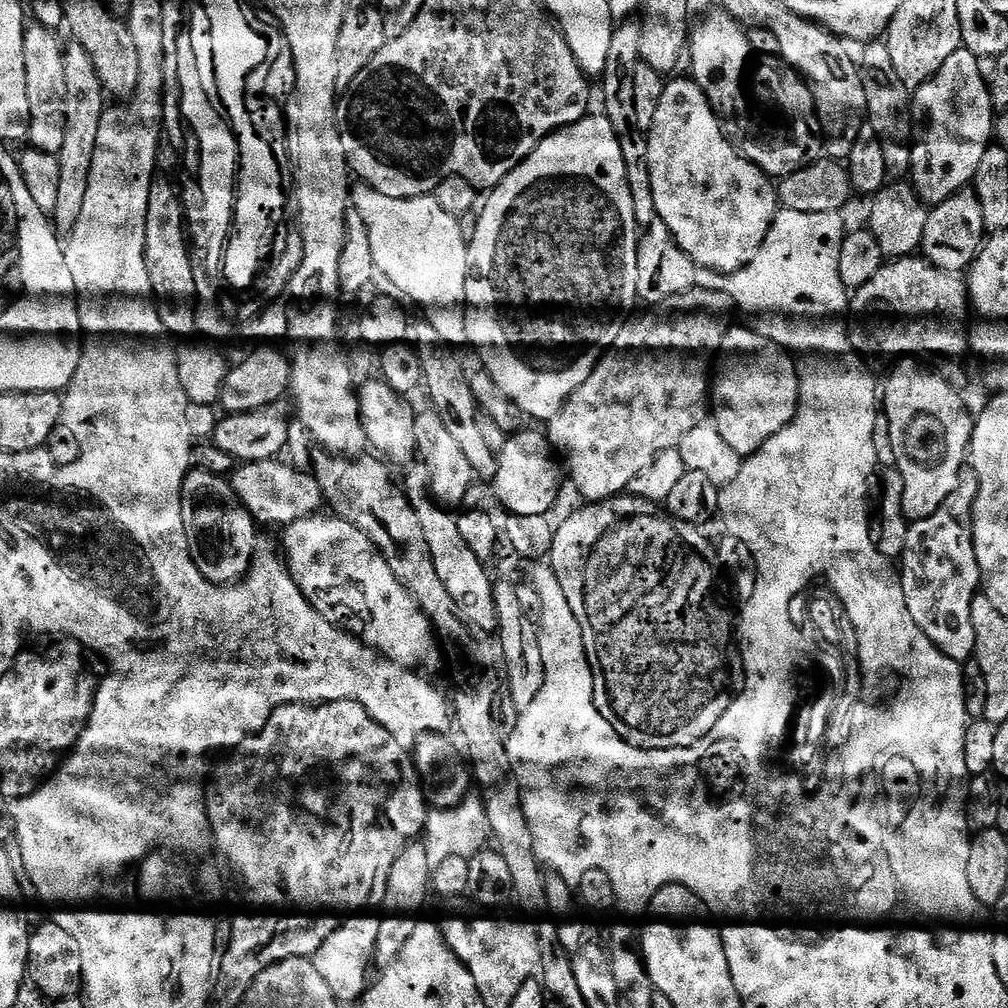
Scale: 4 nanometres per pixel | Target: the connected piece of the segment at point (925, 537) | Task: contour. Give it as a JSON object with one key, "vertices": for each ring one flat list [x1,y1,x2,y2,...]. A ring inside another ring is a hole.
{"vertices":[[971,470,960,473,960,485,930,514,930,518,911,521,906,534,906,550,900,555,898,571,900,585,906,594,906,610,910,610,910,618,918,622,922,634,930,638,936,647,942,650,952,660,957,662,971,661,976,651,976,639,974,638,974,621,970,619,970,610,974,598,981,591,980,567,978,566,978,554,974,550,974,534,972,533,972,511,978,494,978,482]]}

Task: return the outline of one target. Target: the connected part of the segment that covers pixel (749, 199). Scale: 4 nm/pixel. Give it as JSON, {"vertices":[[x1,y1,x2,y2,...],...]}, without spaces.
{"vertices":[[669,79,667,83,665,83,662,102,658,102,658,110,654,114,654,122,651,128,647,129,646,132,648,138,650,182,654,186,654,206,656,207,658,219,662,222,666,222,666,226,670,230,672,237,678,242,678,246,697,266,701,269,713,268,716,272,731,274,739,270,739,268,743,268,744,265,748,263,749,256,763,244,764,236,767,234,769,226,772,225,772,219,775,218,778,211,778,192,768,173,762,171,761,168,752,163,752,161,747,160,745,156,738,151,736,145,728,139,725,129,722,127,722,121,717,109,713,108,703,88,696,83,695,79,687,79,688,80]]}

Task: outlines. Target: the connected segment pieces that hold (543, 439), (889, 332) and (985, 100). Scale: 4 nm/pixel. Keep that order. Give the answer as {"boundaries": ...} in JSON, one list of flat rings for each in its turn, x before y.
{"boundaries":[[[521,430,505,439,504,448,498,453,494,487,501,506,513,512,513,517,547,517,550,513,548,511,556,504,556,491,560,488,560,476,556,473,557,461,547,435,543,431,528,431]],[[916,254,901,256,885,263,878,274,870,278,870,282,851,293,846,313,848,340,852,343,852,349,864,358,900,356,896,358,915,358,927,362,953,388,960,390,968,380,964,373,964,355,970,352,966,332,964,336,964,308,966,312,966,280,961,273,942,270]],[[961,46,957,52,950,54,950,58,946,58,946,62,938,69,936,73,929,78,925,84,920,88,915,89,910,96,910,117,912,116,912,140,910,139,910,147,912,153,910,154,910,162,912,167,910,169,910,183,916,189,916,193,920,195,920,199,924,201,925,205,935,206,941,204,946,198,950,198,955,192,965,191,973,183,975,178,975,171,981,164,982,154,985,154,989,145,994,140,994,107,992,105,991,94,988,89,988,80,985,73,980,73,981,61,972,53,969,48]]]}

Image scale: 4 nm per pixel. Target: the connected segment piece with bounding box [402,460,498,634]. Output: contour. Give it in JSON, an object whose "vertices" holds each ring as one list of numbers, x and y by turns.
{"vertices":[[416,460,407,468,404,480,402,479,402,487,421,524,422,534,425,535,430,556,434,559,434,568,438,573,438,578,445,584,460,616,477,631,484,634,493,633,498,626,494,582,484,570,485,563,480,561,470,550,470,546,463,541,456,516,432,499,429,482,430,474,427,473,426,466]]}

